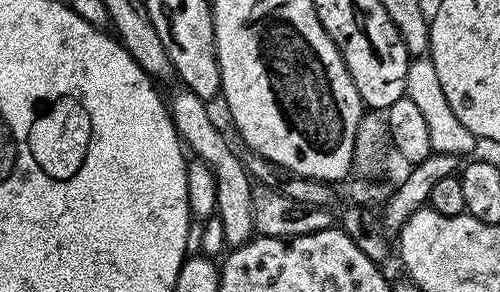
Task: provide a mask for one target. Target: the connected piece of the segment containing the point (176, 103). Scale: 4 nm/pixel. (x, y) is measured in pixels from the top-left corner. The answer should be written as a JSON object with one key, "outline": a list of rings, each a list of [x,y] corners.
{"outline":[[[182,92],[169,102],[171,121],[180,139],[189,147],[190,153],[209,164],[213,176],[217,180],[217,204],[215,205],[218,218],[224,228],[224,240],[228,247],[243,246],[250,242],[256,233],[253,220],[253,180],[247,169],[243,167],[240,155],[225,142],[220,131],[215,129],[206,112],[206,101],[190,92]]]}

